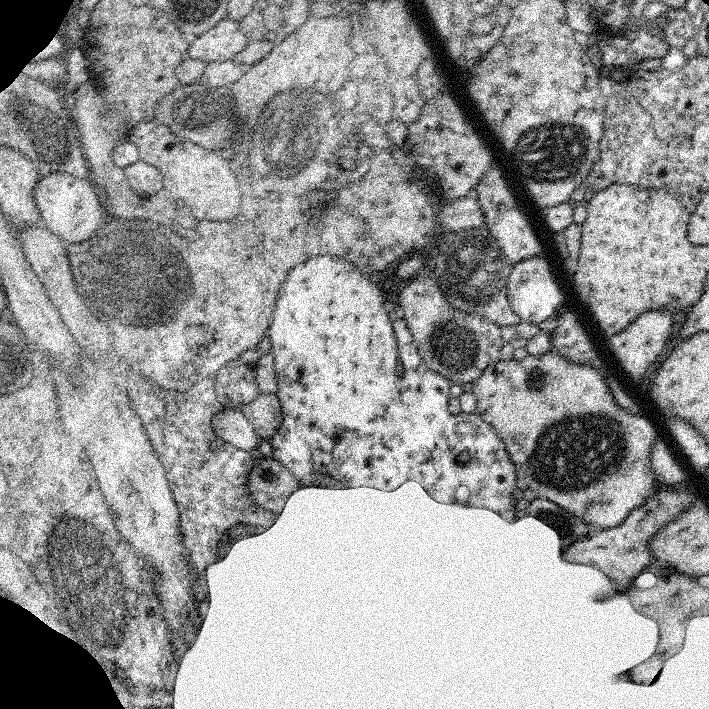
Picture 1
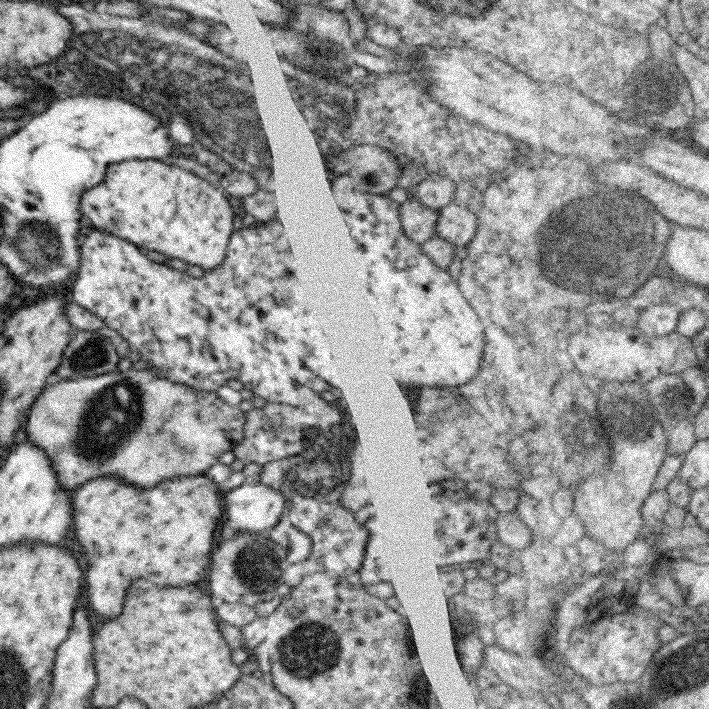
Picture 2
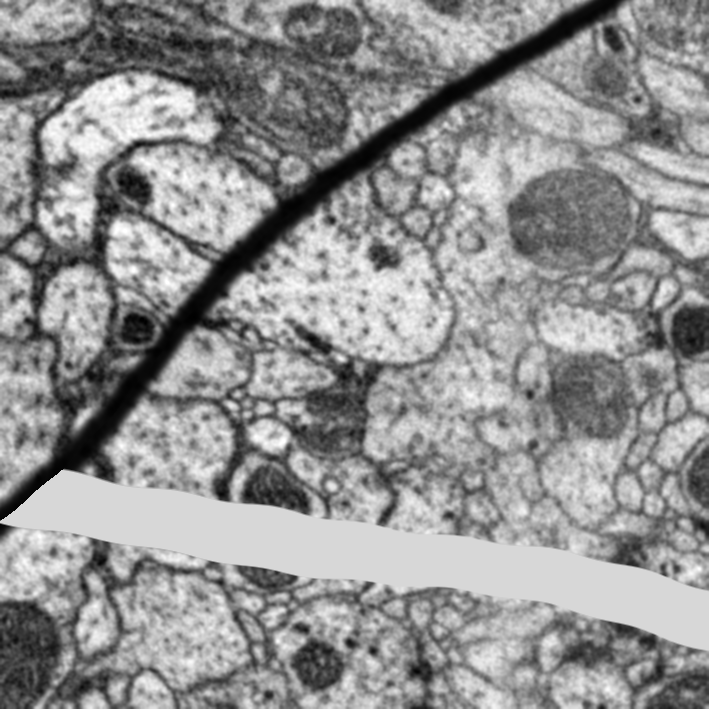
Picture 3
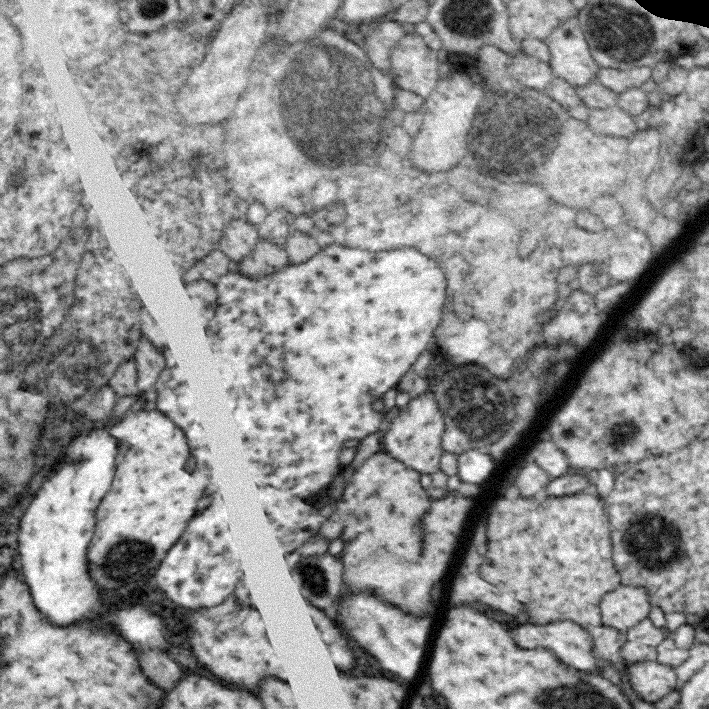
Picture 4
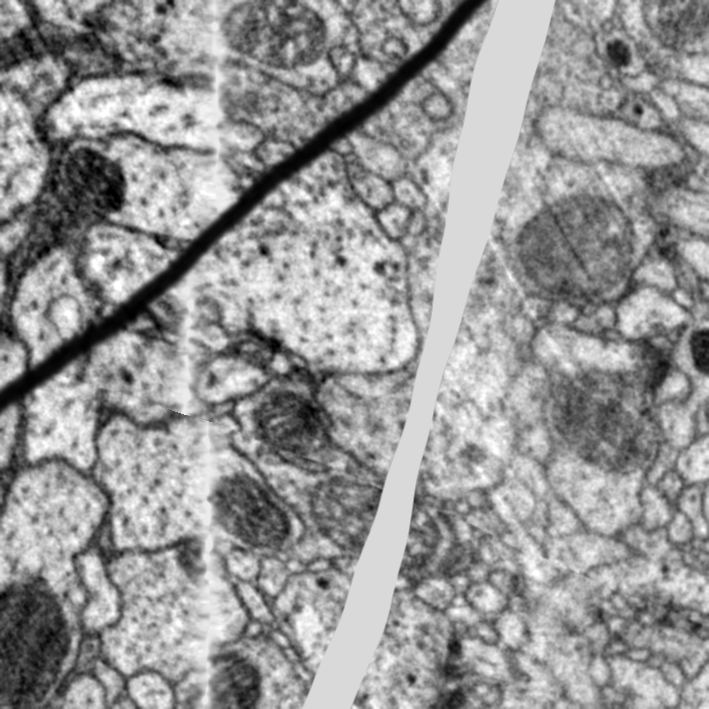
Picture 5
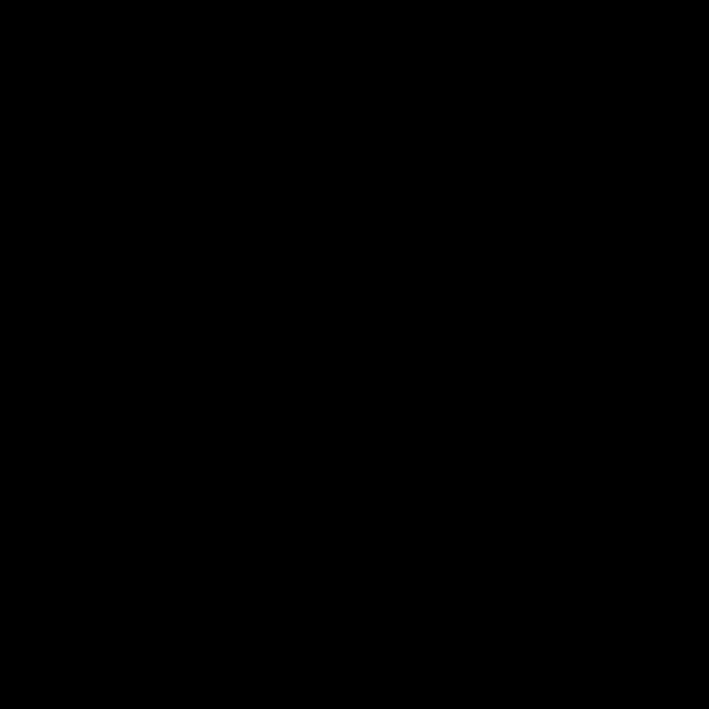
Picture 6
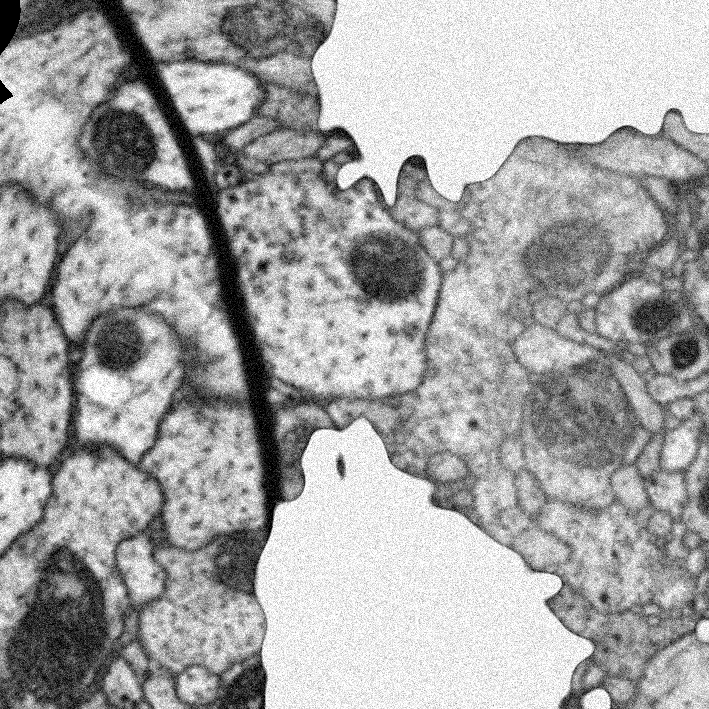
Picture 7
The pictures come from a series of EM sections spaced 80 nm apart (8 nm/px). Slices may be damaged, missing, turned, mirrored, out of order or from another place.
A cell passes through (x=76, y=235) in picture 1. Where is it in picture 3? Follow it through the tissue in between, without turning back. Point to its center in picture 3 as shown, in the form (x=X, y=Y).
(x=693, y=236)

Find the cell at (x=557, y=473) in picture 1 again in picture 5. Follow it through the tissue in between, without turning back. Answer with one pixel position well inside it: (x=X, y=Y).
(x=126, y=372)

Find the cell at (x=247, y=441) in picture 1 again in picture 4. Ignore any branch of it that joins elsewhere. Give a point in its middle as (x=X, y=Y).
(x=240, y=238)

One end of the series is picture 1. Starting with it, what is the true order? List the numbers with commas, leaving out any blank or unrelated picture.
1, 2, 3, 4, 5, 7

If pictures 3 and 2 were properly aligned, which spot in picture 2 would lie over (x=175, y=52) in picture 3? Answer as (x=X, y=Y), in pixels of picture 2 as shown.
(x=141, y=73)

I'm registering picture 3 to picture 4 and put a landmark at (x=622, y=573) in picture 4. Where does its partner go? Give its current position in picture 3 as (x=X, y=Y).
(x=184, y=689)

